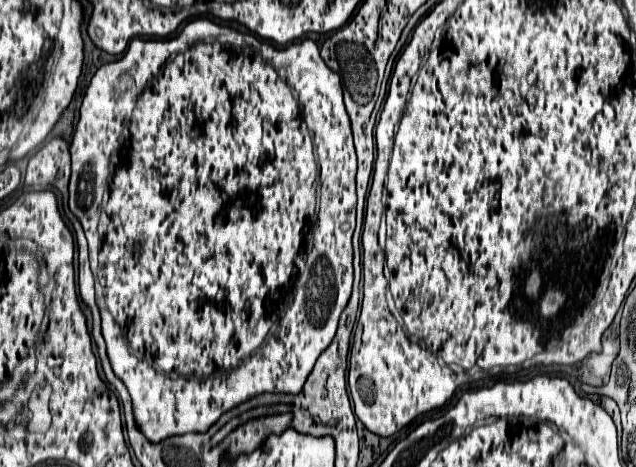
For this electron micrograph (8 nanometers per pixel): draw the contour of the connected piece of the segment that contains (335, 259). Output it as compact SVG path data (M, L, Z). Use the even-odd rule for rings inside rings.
M200 16L188 22L174 38L133 38L123 58L103 64L95 72L85 92L81 104L81 120L75 126L75 134L71 142L73 172L69 182L69 208L81 220L85 236L89 240L89 262L94 276L97 276L99 270L99 278L95 277L96 302L103 316L103 338L107 342L107 356L111 360L113 372L123 380L123 384L131 394L137 426L141 426L143 434L151 442L161 442L163 438L179 436L187 432L205 432L211 424L219 420L223 412L249 400L255 394L301 392L301 386L305 384L305 378L309 376L315 360L331 344L337 330L339 316L351 296L351 284L353 284L351 236L355 230L357 158L353 148L349 116L343 106L341 78L339 74L327 68L327 64L319 56L317 44L309 38L291 44L287 48L273 48L271 44L263 44L251 36L235 36L233 38L235 42L221 44L217 36L227 36L227 34L231 34L229 28L217 26L217 23L212 20ZM107 188L109 188L109 196L101 206L101 198Z

